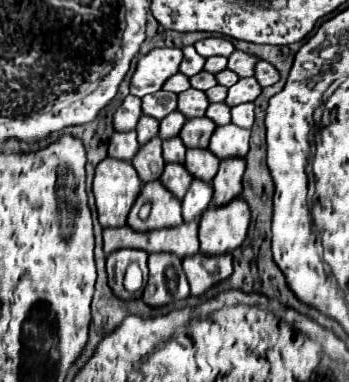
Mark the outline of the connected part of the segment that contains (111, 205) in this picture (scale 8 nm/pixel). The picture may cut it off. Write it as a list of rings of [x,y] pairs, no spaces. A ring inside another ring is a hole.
[[[106,158],[96,166],[92,190],[98,208],[98,222],[102,228],[120,228],[126,224],[140,186],[142,182],[130,162]]]

